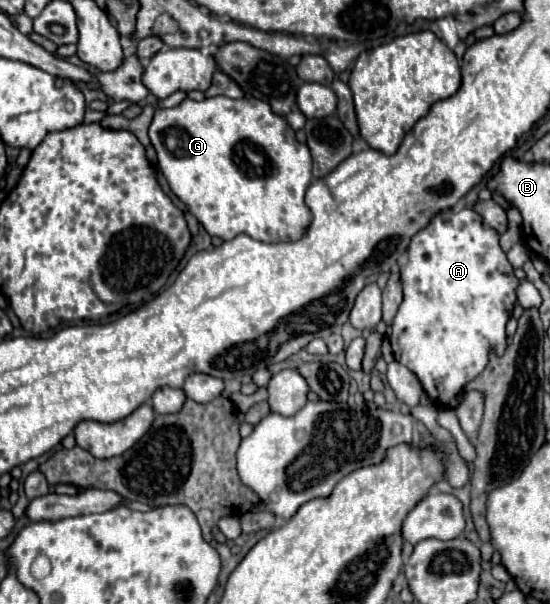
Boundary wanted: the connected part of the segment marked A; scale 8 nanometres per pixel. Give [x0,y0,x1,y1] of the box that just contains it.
[390,208,518,410]

